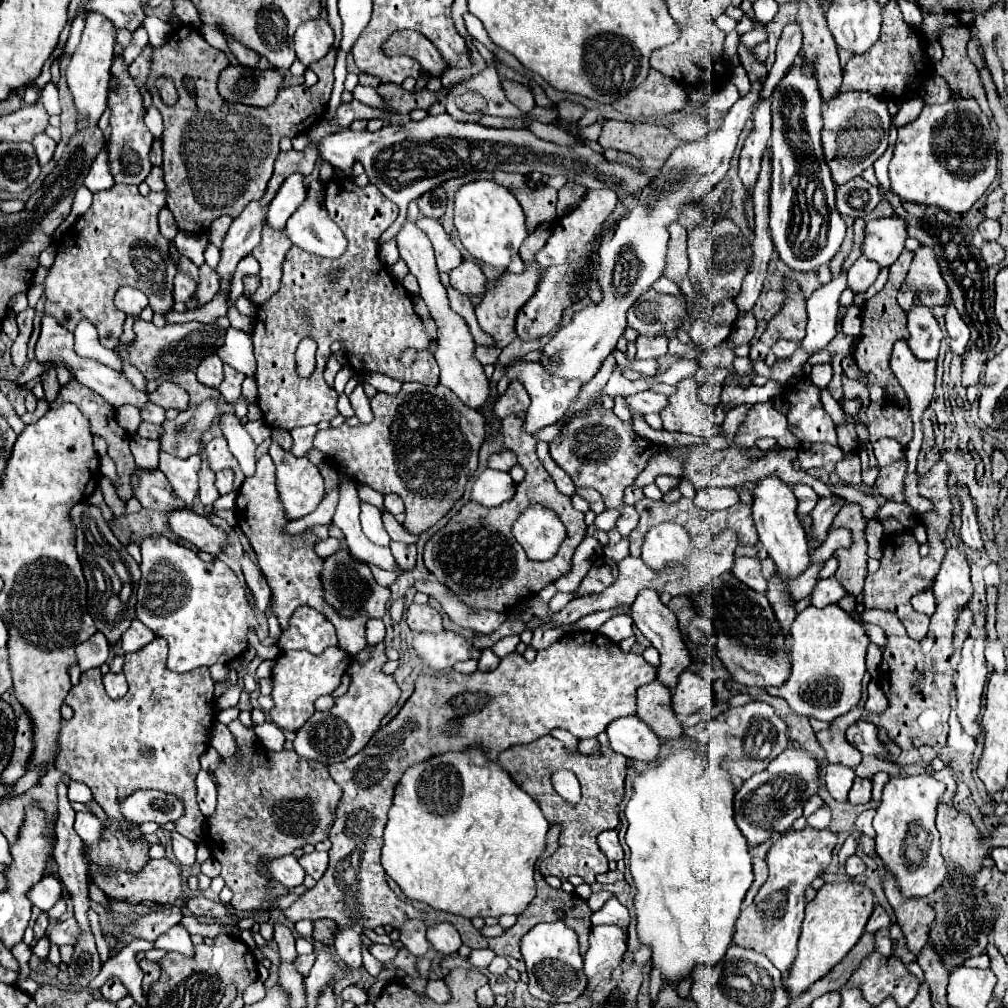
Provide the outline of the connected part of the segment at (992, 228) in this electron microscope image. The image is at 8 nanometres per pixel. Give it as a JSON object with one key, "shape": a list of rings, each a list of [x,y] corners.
{"shape":[[[985,219],[981,225],[979,225],[979,235],[983,237],[983,241],[995,241],[999,237],[999,221],[993,221],[993,219]]]}

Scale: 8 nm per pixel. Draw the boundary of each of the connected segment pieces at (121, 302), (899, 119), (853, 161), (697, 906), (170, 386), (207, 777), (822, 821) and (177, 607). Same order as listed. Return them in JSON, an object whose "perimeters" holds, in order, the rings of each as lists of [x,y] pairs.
{"perimeters":[[[[121,287],[115,295],[115,307],[119,311],[123,311],[125,315],[135,315],[139,317],[139,313],[147,307],[147,297],[139,291],[139,289],[131,289],[131,287]]],[[[917,95],[911,97],[911,99],[905,99],[903,105],[901,105],[901,109],[899,109],[899,113],[897,113],[897,117],[895,117],[895,125],[897,125],[897,127],[903,127],[903,125],[915,121],[915,119],[919,117],[923,105],[925,105],[923,99],[917,97]]],[[[837,93],[825,103],[823,109],[823,157],[831,169],[831,179],[835,187],[845,185],[853,177],[869,169],[887,149],[891,117],[887,111],[885,99],[879,99],[871,93]]],[[[673,747],[671,753],[665,759],[651,763],[637,777],[637,781],[635,781],[635,793],[633,793],[631,801],[627,803],[627,809],[625,809],[625,817],[629,821],[629,827],[627,827],[627,833],[625,833],[625,841],[627,841],[629,849],[631,849],[629,869],[631,869],[631,875],[633,875],[633,881],[635,881],[635,889],[637,889],[637,893],[633,897],[635,915],[637,915],[637,937],[639,937],[639,943],[643,947],[651,949],[651,967],[653,969],[659,969],[663,983],[669,983],[669,985],[677,985],[681,979],[691,977],[693,967],[699,965],[699,963],[703,963],[709,969],[713,969],[725,957],[725,951],[729,949],[729,945],[733,941],[735,921],[739,917],[741,903],[745,899],[747,889],[753,883],[751,855],[747,851],[747,841],[745,841],[743,833],[739,831],[739,827],[733,821],[733,795],[735,795],[735,787],[731,785],[729,777],[731,775],[725,769],[721,769],[721,765],[709,767],[707,755],[703,751],[693,749],[693,747]]],[[[161,383],[157,391],[149,393],[149,401],[163,407],[163,409],[177,409],[185,411],[189,395],[175,383]]],[[[199,771],[197,775],[197,803],[205,819],[209,819],[215,813],[217,789],[215,789],[215,783],[209,771]]],[[[823,803],[823,807],[819,807],[811,817],[807,817],[807,823],[811,827],[829,827],[829,819],[831,819],[831,809],[827,803]]],[[[149,535],[141,541],[141,555],[143,561],[139,565],[141,569],[141,581],[139,581],[139,593],[137,593],[137,619],[143,621],[157,637],[167,639],[169,643],[169,659],[167,667],[175,673],[187,673],[197,667],[211,667],[215,663],[229,665],[231,661],[239,659],[247,647],[247,631],[259,629],[259,623],[255,619],[255,611],[249,605],[245,587],[237,579],[237,575],[223,563],[203,563],[197,553],[193,553],[189,547],[183,547],[179,543],[173,543],[165,535]]]]}

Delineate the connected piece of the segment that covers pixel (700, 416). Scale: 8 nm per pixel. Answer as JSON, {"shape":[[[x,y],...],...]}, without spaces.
{"shape":[[[691,377],[679,381],[677,393],[669,397],[669,407],[661,413],[665,431],[683,431],[701,439],[711,439],[719,431],[715,427],[713,409],[699,401],[699,383]]]}

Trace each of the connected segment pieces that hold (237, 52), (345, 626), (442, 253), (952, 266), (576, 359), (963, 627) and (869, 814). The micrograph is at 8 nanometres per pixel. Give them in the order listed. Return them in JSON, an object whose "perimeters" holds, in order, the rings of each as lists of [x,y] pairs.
{"perimeters":[[[[227,37],[227,43],[229,43],[229,49],[231,49],[233,55],[239,59],[241,65],[245,65],[245,67],[253,67],[253,69],[261,69],[261,71],[265,71],[265,69],[277,69],[277,67],[273,67],[265,57],[257,55],[255,51],[249,51],[247,47],[241,47],[235,39]]],[[[263,455],[257,461],[255,475],[247,477],[243,487],[239,489],[235,515],[237,515],[237,523],[239,523],[241,531],[247,535],[251,547],[255,549],[259,567],[261,567],[263,575],[267,577],[269,587],[273,591],[271,611],[275,613],[275,617],[281,625],[281,631],[287,629],[289,619],[295,613],[295,609],[301,605],[307,605],[307,607],[321,611],[335,625],[337,637],[339,637],[339,647],[345,653],[357,655],[359,651],[363,651],[367,647],[367,641],[365,641],[367,617],[355,615],[355,617],[347,619],[347,617],[335,613],[335,609],[323,597],[323,585],[321,585],[323,559],[313,549],[315,543],[319,541],[319,537],[315,533],[311,533],[309,529],[299,535],[287,535],[283,531],[283,527],[289,523],[289,519],[285,517],[285,509],[281,505],[279,491],[275,487],[275,463],[269,455]]],[[[421,217],[421,219],[417,219],[417,227],[421,231],[425,231],[429,241],[433,243],[435,257],[437,257],[437,269],[439,271],[447,271],[449,273],[451,269],[455,269],[463,261],[459,249],[449,241],[447,233],[443,231],[443,227],[441,227],[441,223],[437,219]]],[[[887,193],[887,199],[891,201],[895,213],[907,221],[909,237],[917,239],[921,245],[931,247],[937,253],[941,275],[949,285],[953,305],[957,307],[959,315],[971,329],[969,351],[967,351],[967,357],[963,359],[963,385],[969,387],[979,381],[983,365],[987,363],[989,355],[993,353],[993,349],[997,345],[997,333],[999,333],[999,325],[993,319],[995,317],[995,311],[993,311],[995,297],[991,291],[991,283],[987,277],[987,265],[981,257],[981,251],[979,251],[979,247],[973,245],[971,229],[961,219],[953,217],[951,213],[947,213],[939,207],[903,201],[903,199],[895,197],[895,193]]],[[[761,81],[751,83],[751,91],[731,107],[721,127],[713,135],[707,135],[705,139],[695,143],[685,143],[675,149],[663,169],[653,175],[651,185],[647,185],[647,189],[639,193],[635,207],[627,213],[627,217],[619,221],[615,235],[603,241],[603,245],[599,247],[599,285],[603,301],[591,303],[585,309],[577,311],[571,323],[557,329],[553,337],[545,343],[539,363],[549,375],[579,379],[581,383],[587,383],[601,369],[603,361],[613,353],[617,339],[627,327],[625,313],[637,301],[637,297],[661,277],[669,241],[667,225],[677,221],[679,205],[683,205],[683,201],[701,201],[709,193],[709,189],[725,177],[737,145],[737,137],[745,121],[751,117],[753,107],[761,97],[761,89]]],[[[965,609],[965,611],[959,615],[957,627],[955,627],[955,649],[961,649],[961,647],[963,647],[963,641],[969,637],[971,625],[973,625],[973,613],[971,613],[969,609]]],[[[867,809],[867,811],[863,811],[863,813],[857,817],[857,821],[855,821],[857,829],[859,829],[863,835],[867,835],[867,837],[873,837],[873,835],[875,835],[873,825],[871,825],[873,817],[875,817],[875,809]]]]}

